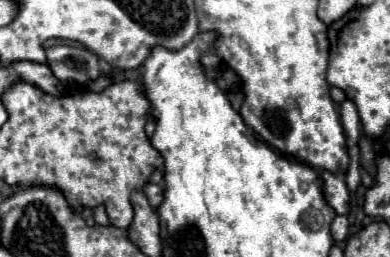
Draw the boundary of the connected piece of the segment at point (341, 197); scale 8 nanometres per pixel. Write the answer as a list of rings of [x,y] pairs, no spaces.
[[[323,172],[323,180],[325,180],[325,198],[327,202],[335,208],[337,214],[349,214],[349,190],[347,190],[347,184],[345,180],[341,180],[339,176],[333,176],[331,172]]]

